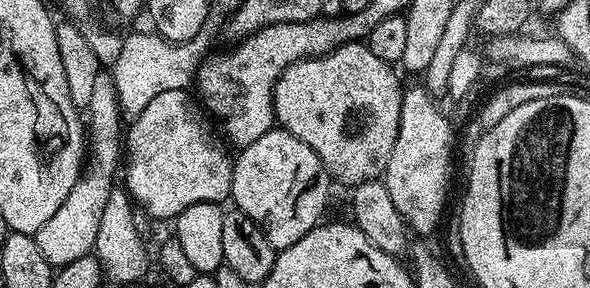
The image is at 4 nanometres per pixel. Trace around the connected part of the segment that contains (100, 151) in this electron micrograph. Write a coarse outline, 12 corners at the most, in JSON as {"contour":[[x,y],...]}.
{"contour":[[88,140],[90,166],[55,211],[59,268],[95,249],[122,148]]}

